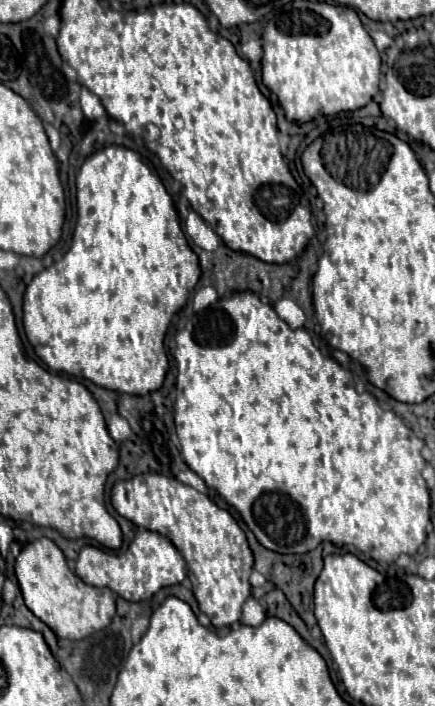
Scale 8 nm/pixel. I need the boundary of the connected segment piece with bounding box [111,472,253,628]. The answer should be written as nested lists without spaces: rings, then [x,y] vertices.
[[[155,472],[149,474],[139,474],[131,480],[121,480],[115,484],[113,494],[111,494],[111,504],[113,508],[127,520],[131,520],[135,526],[157,532],[173,542],[173,546],[183,554],[187,562],[187,576],[193,584],[193,594],[199,602],[199,608],[203,614],[209,616],[211,624],[217,628],[233,626],[241,618],[241,606],[243,602],[251,596],[251,586],[249,586],[249,574],[253,568],[253,554],[249,550],[247,538],[243,530],[237,526],[235,518],[219,508],[207,494],[185,486],[177,482],[175,478],[167,478]]]

